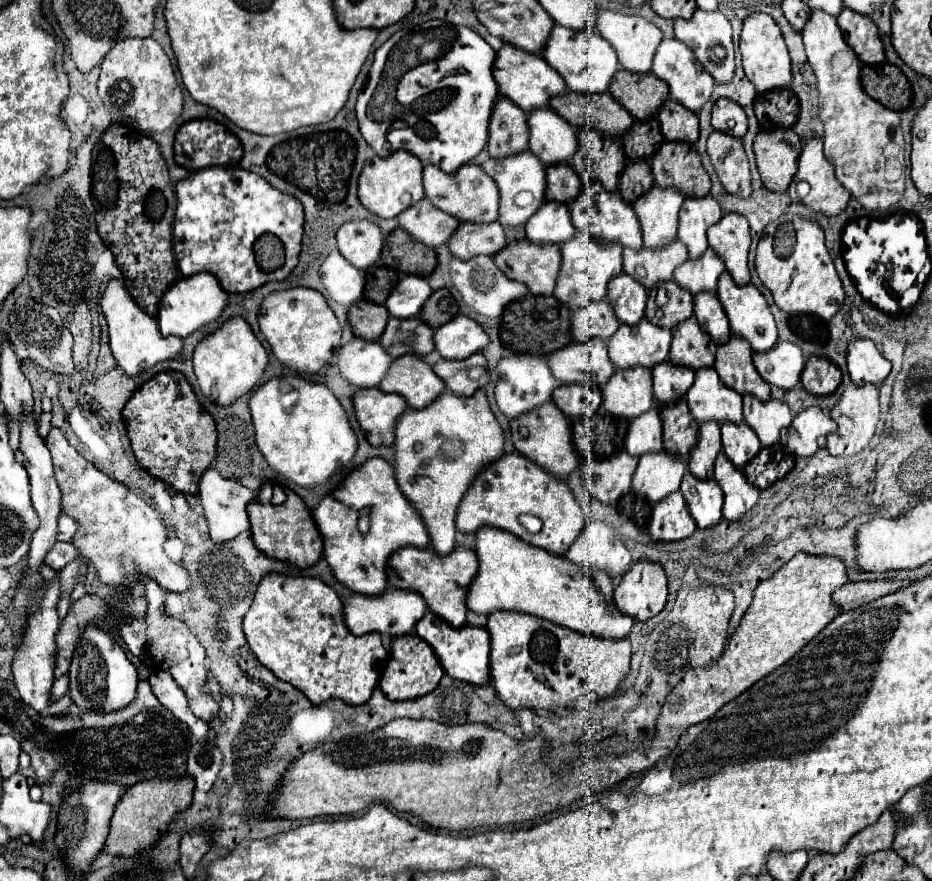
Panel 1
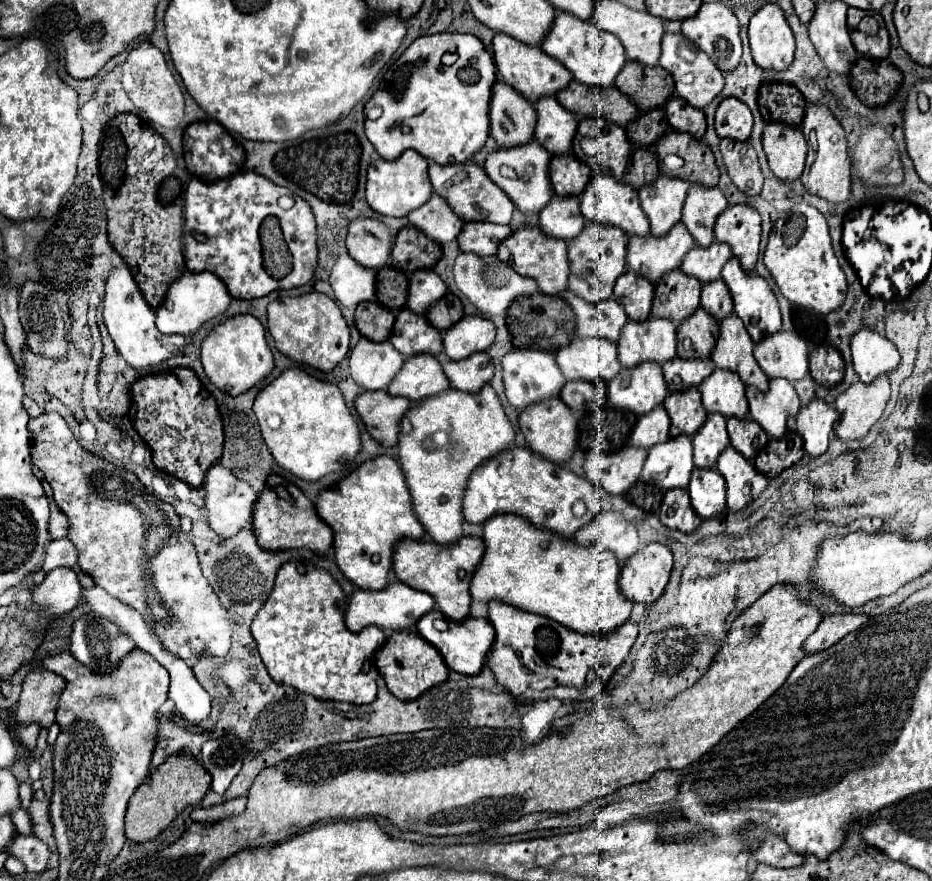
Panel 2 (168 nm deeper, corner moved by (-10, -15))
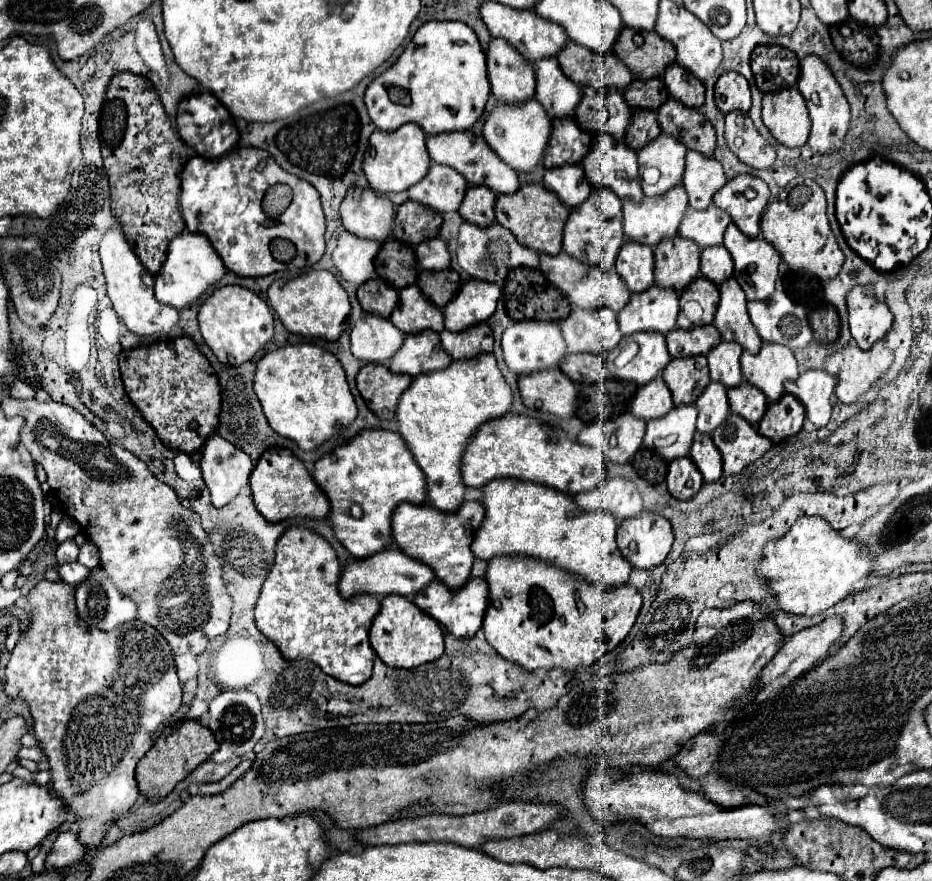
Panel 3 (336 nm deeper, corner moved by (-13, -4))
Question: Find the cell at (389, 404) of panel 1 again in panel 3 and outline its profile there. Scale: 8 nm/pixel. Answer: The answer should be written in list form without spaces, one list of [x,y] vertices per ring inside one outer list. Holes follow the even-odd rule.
[[[364,365],[356,375],[360,395],[380,419],[394,419],[398,399],[410,381],[410,375],[392,373],[386,365]]]

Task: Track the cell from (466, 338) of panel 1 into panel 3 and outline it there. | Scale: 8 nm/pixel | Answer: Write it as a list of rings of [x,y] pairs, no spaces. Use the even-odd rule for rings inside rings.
[[[470,279],[466,281],[456,297],[442,309],[446,319],[446,329],[462,331],[470,325],[486,321],[500,299],[500,287],[496,283]]]

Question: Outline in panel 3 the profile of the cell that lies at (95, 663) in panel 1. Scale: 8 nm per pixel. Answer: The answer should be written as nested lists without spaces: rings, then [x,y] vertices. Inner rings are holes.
[[[102,567],[92,569],[88,579],[76,585],[76,607],[86,625],[104,631],[136,619],[136,603],[108,579]]]

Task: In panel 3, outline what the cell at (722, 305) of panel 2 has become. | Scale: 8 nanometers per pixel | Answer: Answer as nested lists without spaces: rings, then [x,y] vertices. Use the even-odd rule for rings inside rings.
[[[724,245],[704,247],[700,255],[700,271],[704,277],[708,277],[712,283],[720,285],[720,281],[726,281],[734,273],[734,261]]]

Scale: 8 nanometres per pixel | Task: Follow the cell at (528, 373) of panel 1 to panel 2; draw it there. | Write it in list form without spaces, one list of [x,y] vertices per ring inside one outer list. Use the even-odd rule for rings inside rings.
[[[517,350],[503,356],[503,384],[505,384],[505,396],[513,408],[523,412],[531,404],[539,404],[549,398],[557,398],[561,388],[565,386],[565,378],[561,376],[561,370],[557,368],[555,354],[551,352],[539,352],[539,350]]]

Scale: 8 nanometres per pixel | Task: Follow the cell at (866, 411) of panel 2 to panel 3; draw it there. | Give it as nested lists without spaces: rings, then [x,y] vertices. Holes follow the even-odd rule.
[[[886,339],[876,341],[868,351],[860,349],[854,341],[850,341],[848,345],[844,345],[842,349],[834,351],[832,355],[826,357],[826,369],[836,375],[838,385],[836,385],[836,397],[842,403],[854,403],[862,393],[866,393],[878,379],[880,375],[890,367],[894,359],[894,351],[886,345]]]

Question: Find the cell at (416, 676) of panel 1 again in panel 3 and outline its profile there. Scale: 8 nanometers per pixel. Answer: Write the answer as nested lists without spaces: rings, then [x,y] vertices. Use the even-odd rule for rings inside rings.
[[[396,595],[382,599],[382,607],[370,629],[370,643],[376,655],[390,667],[412,669],[414,665],[422,665],[444,655],[444,633],[440,623],[422,609],[416,609],[410,599]]]

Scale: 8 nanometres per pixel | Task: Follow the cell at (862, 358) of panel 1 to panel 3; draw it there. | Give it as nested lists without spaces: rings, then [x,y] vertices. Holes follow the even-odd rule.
[[[856,285],[850,289],[846,305],[852,337],[862,349],[870,349],[874,341],[886,337],[892,327],[892,313],[884,301],[876,299],[874,285]]]

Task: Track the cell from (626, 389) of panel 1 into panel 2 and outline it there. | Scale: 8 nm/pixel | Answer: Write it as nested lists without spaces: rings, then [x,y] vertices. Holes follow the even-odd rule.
[[[641,364],[633,372],[621,374],[621,378],[611,380],[609,404],[623,412],[633,412],[637,416],[649,414],[661,406],[667,398],[667,384],[659,364]]]

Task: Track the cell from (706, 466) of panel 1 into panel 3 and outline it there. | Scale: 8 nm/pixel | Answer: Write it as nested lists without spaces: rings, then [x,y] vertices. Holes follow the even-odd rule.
[[[710,381],[704,393],[696,399],[698,407],[698,431],[700,433],[712,433],[724,417],[728,417],[730,407],[728,407],[728,397],[724,385]]]

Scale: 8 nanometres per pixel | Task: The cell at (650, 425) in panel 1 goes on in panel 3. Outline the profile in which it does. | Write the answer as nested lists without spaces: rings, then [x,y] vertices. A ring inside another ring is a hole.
[[[656,377],[648,385],[642,385],[632,401],[632,413],[636,417],[642,417],[644,421],[662,417],[672,407],[674,403],[670,397],[670,389],[668,385],[664,385],[662,377]]]

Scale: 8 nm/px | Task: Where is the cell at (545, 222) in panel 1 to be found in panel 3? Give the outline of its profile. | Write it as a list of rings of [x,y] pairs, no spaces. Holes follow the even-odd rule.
[[[562,165],[556,169],[546,169],[544,185],[552,189],[558,199],[568,207],[578,207],[590,197],[594,189],[580,165]]]

